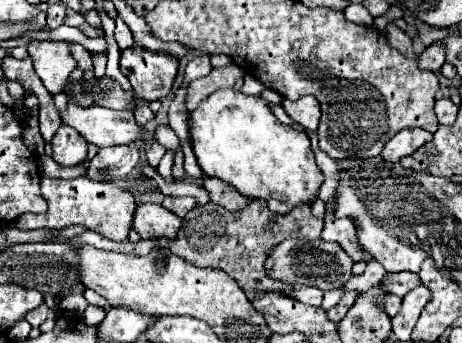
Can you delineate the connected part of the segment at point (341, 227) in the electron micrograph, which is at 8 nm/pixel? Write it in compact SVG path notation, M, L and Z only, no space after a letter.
M333 213L325 215L325 229L323 229L323 239L333 239L343 247L343 251L353 259L355 263L359 261L371 261L371 255L363 251L363 247L357 241L357 231L351 219L343 217L337 219Z

